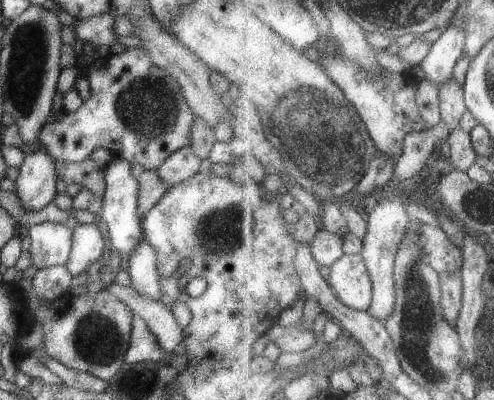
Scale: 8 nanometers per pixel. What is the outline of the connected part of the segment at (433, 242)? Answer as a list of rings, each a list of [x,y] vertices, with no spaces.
[[[423,224],[421,234],[425,258],[439,273],[463,270],[463,247],[459,247],[440,225]]]

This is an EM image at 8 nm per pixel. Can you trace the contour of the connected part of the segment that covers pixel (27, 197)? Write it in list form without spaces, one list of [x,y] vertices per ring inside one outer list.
[[[46,151],[25,153],[15,180],[15,192],[24,208],[37,211],[52,203],[59,177],[55,160]]]

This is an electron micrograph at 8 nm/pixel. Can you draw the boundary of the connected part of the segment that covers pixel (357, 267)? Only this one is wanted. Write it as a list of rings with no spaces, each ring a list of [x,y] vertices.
[[[363,254],[344,255],[332,266],[330,284],[353,309],[368,311],[375,295],[373,278]]]

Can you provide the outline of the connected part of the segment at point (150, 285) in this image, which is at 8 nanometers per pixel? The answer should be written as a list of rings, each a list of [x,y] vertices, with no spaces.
[[[145,240],[140,241],[126,255],[128,256],[127,271],[131,278],[131,286],[140,294],[161,301],[159,298],[163,292],[158,281],[160,276],[154,247],[150,246]]]

